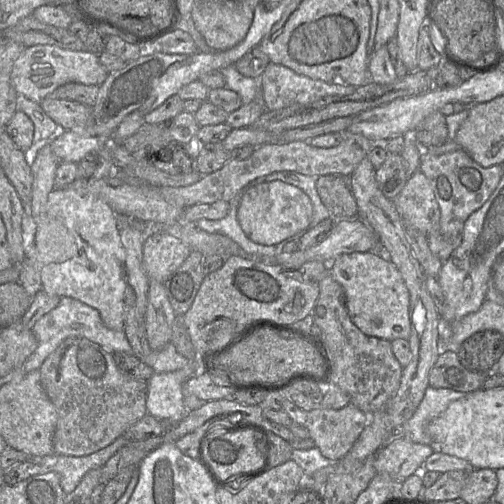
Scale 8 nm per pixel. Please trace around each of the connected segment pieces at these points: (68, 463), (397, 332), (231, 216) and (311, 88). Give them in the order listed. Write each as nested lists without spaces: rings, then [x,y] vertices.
[[[120,436],[118,437],[113,443],[111,443],[109,446],[106,446],[104,449],[101,449],[100,451],[94,452],[92,454],[81,456],[81,457],[72,457],[72,456],[64,456],[59,455],[57,453],[52,453],[51,455],[43,456],[44,459],[39,463],[34,464],[40,464],[45,468],[45,473],[47,472],[56,472],[60,476],[60,484],[65,494],[69,494],[72,491],[75,490],[75,488],[79,485],[82,478],[85,476],[85,474],[90,471],[91,469],[95,468],[101,468],[107,460],[109,460],[112,456],[114,456],[119,449],[127,445],[128,442],[134,442],[134,441],[127,441],[124,437]]]
[[[382,251],[354,252],[340,255],[330,262],[329,273],[344,289],[346,308],[351,321],[366,336],[387,341],[409,339],[411,334],[409,291],[400,272]]]
[[[292,171],[275,172],[257,178],[229,201],[229,212],[220,220],[200,219],[194,225],[207,233],[222,234],[236,242],[250,256],[274,258],[285,244],[304,236],[321,221],[333,218],[316,189],[316,178]]]
[[[270,62],[258,79],[266,111],[310,104],[327,96],[347,96],[356,87],[343,82],[325,82],[301,75]]]

